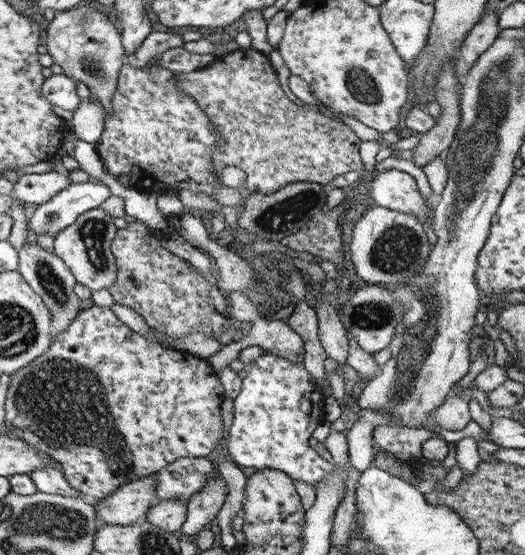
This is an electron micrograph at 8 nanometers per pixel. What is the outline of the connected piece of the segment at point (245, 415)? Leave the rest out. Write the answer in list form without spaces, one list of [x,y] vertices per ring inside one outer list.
[[[266,352],[257,356],[252,363],[247,364],[248,374],[242,380],[239,395],[234,400],[234,416],[227,434],[225,448],[232,460],[242,469],[258,470],[275,468],[287,473],[292,479],[304,480],[317,490],[317,483],[327,477],[335,469],[335,465],[323,459],[309,446],[309,440],[319,424],[327,417],[324,406],[325,396],[313,381],[311,373],[304,367],[304,363],[293,363]]]

